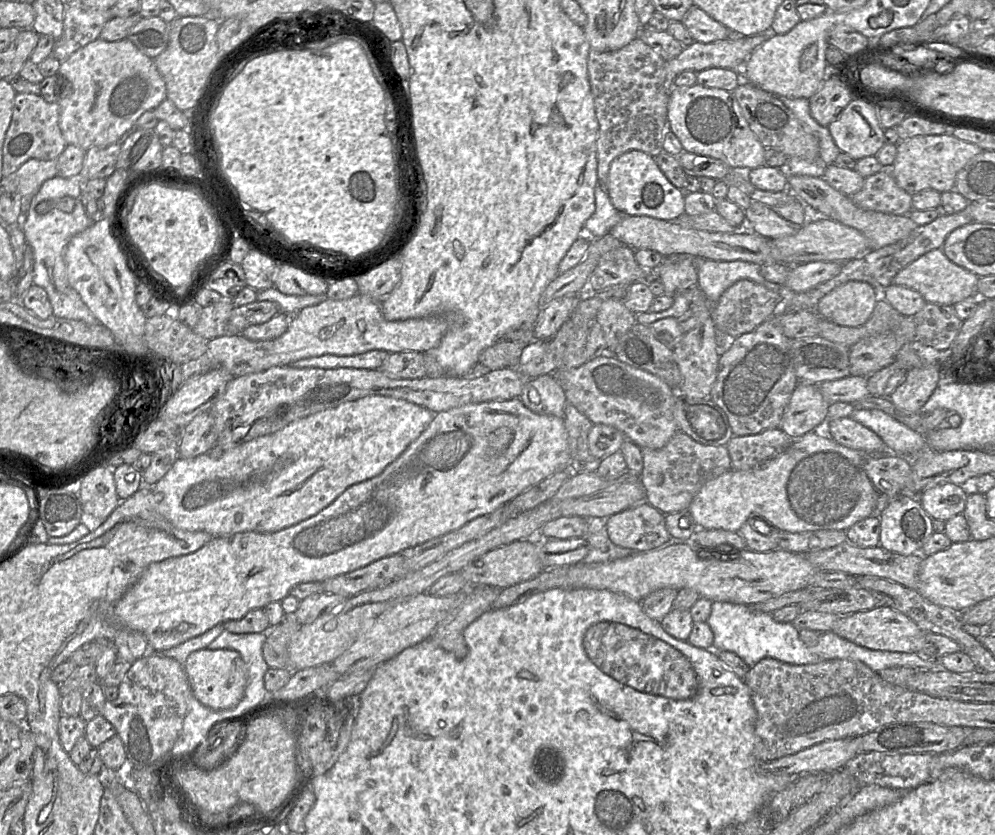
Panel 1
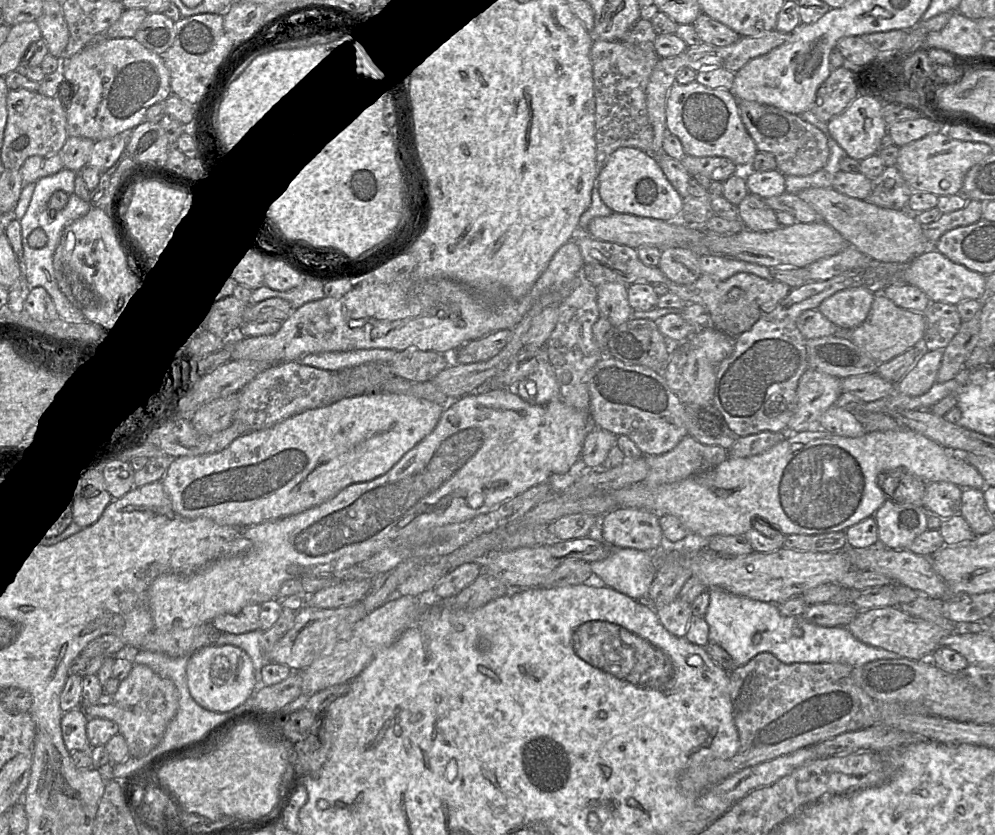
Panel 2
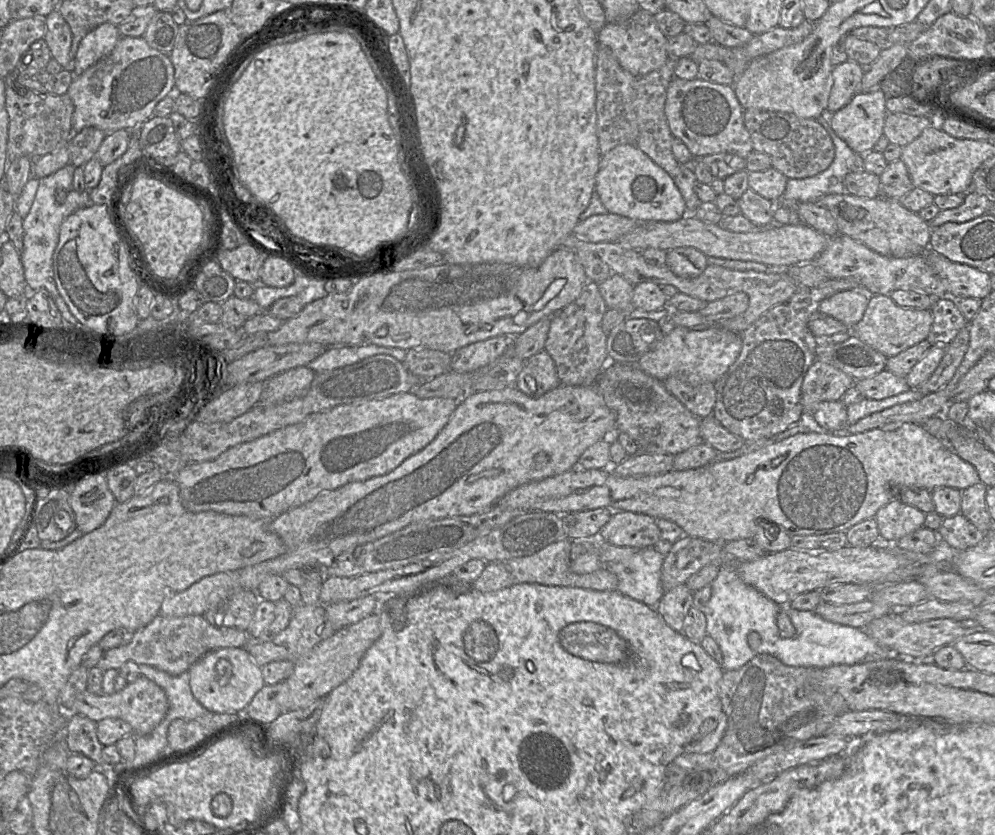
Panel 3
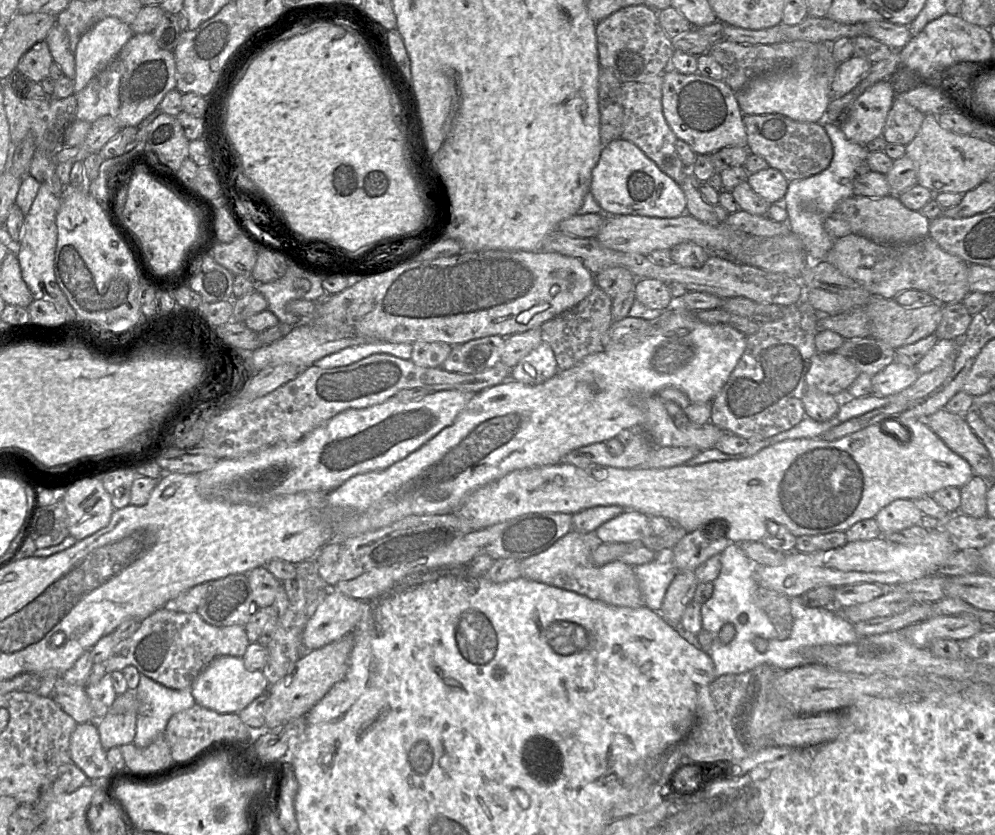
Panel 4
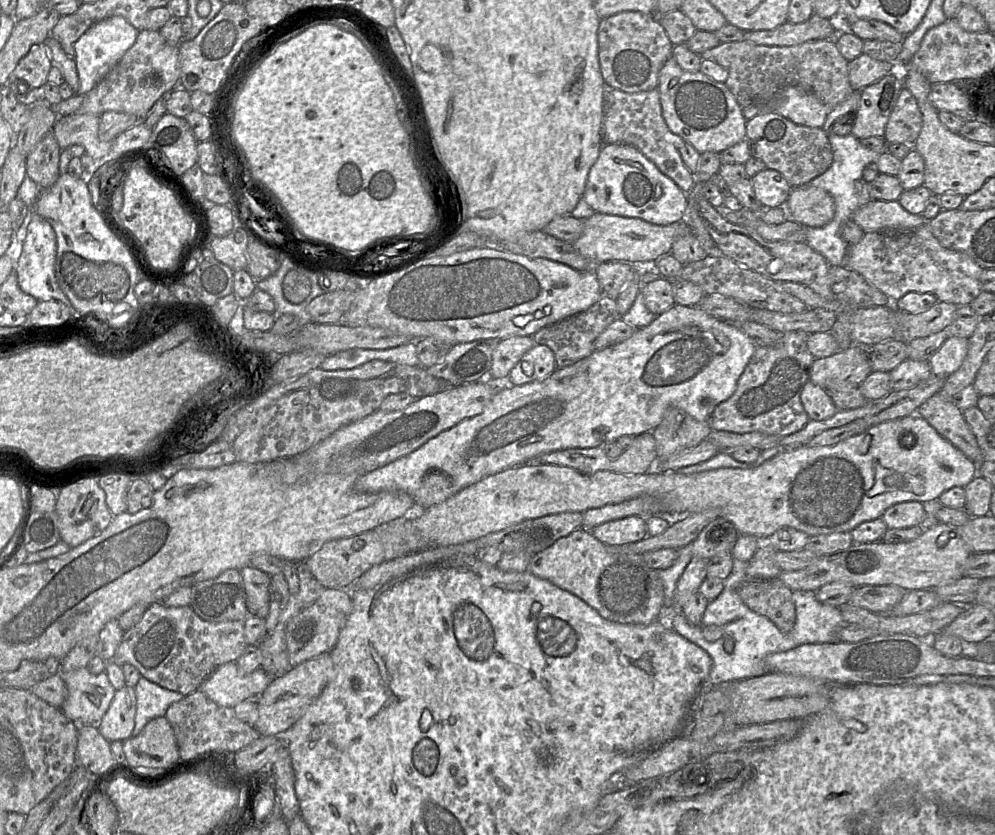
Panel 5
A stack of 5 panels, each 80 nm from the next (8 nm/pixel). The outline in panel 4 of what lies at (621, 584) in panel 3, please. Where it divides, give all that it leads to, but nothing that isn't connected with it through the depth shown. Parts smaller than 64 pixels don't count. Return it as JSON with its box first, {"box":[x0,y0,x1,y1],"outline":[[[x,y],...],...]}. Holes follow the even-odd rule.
{"box":[633,549,677,613],"outline":[[[662,549],[652,562],[633,568],[644,604],[660,613],[665,593],[677,573],[673,549]]]}

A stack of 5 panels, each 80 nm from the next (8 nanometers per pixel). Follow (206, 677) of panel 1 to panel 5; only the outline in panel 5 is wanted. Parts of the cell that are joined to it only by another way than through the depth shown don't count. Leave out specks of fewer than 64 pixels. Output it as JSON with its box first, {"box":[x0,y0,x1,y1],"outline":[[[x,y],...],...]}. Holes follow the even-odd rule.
{"box":[198,662,271,708],"outline":[[[228,662],[219,666],[198,690],[219,706],[234,708],[249,697],[260,696],[271,679],[261,667],[244,674],[235,662]]]}

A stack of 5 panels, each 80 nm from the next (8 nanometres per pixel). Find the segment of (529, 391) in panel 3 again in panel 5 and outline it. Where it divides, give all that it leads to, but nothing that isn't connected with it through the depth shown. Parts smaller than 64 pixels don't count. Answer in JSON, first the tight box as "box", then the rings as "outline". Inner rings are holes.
{"box":[504,344,557,385],"outline":[[[535,344],[510,370],[504,384],[523,385],[547,378],[557,369],[552,350],[541,344]]]}

